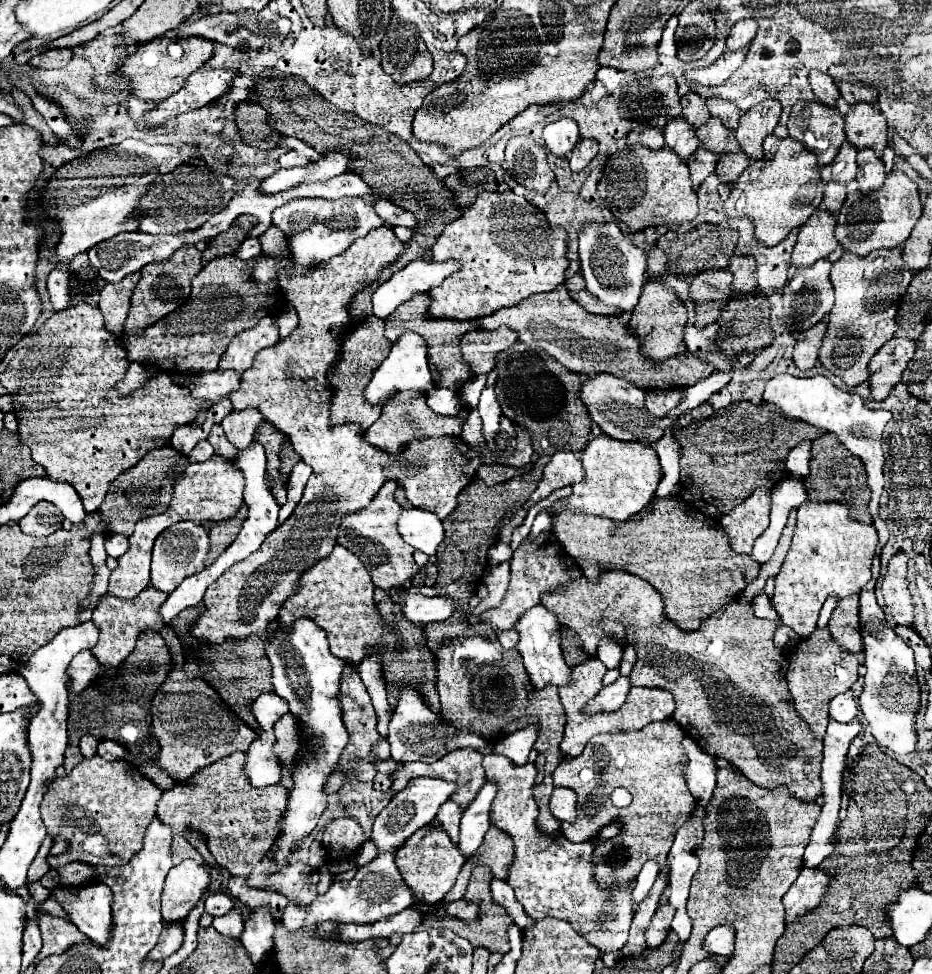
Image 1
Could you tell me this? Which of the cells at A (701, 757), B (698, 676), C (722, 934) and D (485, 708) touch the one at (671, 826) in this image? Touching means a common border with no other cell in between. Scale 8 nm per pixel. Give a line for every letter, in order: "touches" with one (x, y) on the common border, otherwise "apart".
A: touches (684, 771)
B: touches (679, 725)
C: apart
D: touches (555, 768)

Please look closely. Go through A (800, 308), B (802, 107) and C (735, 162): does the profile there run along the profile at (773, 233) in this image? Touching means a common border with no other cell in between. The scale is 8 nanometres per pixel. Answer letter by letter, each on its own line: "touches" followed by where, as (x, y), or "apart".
A: apart
B: touches (809, 147)
C: touches (746, 167)

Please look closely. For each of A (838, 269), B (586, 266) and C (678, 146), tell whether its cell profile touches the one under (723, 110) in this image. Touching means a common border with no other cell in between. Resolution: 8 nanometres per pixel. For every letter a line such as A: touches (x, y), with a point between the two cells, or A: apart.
A: apart
B: apart
C: apart

